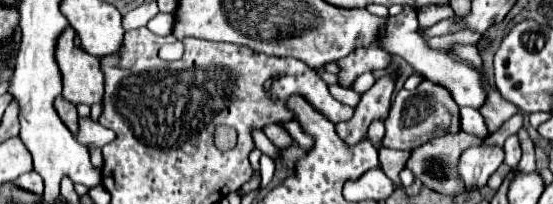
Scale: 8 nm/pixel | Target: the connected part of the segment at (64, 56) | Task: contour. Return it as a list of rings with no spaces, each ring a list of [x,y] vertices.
[[[65,27],[57,39],[57,65],[63,77],[63,97],[75,105],[93,105],[103,99],[103,73],[99,59],[75,45],[73,27]]]

